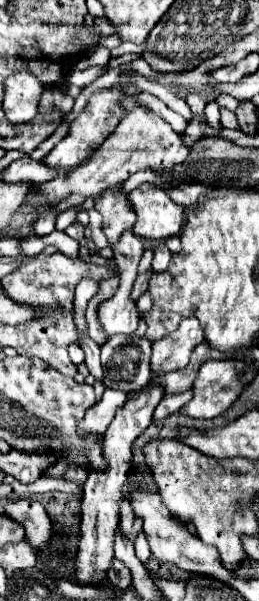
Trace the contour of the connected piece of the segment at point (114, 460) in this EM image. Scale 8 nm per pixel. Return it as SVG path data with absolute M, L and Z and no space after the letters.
M144 387L136 393L128 393L126 403L116 411L112 423L104 433L104 447L102 455L106 459L104 471L92 471L84 483L84 499L82 499L82 521L80 521L80 543L78 553L74 557L76 567L76 581L92 583L92 581L106 581L106 573L114 561L114 531L118 527L120 517L120 489L132 469L132 455L130 447L134 439L152 423L152 415L160 399L164 397L162 387Z

